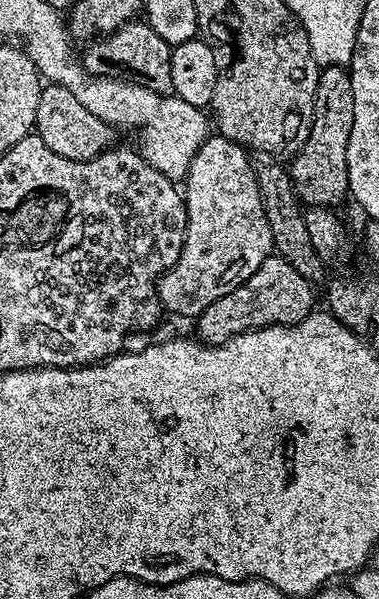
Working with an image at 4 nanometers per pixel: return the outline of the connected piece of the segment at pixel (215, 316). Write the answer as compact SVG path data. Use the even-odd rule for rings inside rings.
M277 254L269 255L237 290L217 298L197 317L199 324L198 339L204 344L224 344L237 334L252 332L258 328L268 328L278 324L296 324L311 315L315 304L315 292L312 281L301 278L285 258Z

